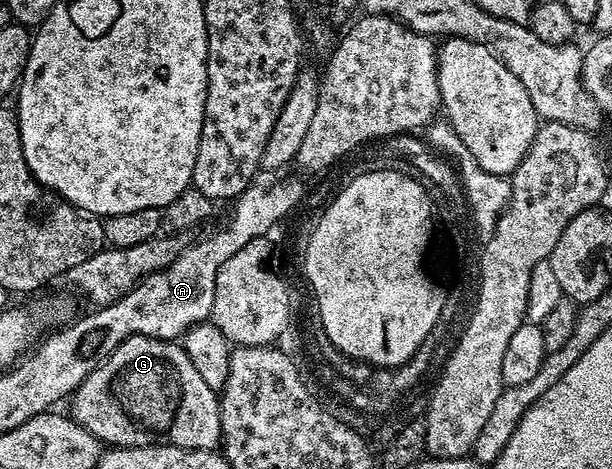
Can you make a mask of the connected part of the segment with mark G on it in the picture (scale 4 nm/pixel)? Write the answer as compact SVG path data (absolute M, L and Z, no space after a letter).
M130 336L71 395L70 416L99 442L112 448L163 444L183 450L216 450L221 445L220 399L217 391L202 381L198 368L186 356L179 341L166 338Z

